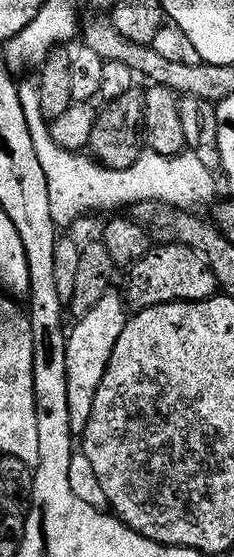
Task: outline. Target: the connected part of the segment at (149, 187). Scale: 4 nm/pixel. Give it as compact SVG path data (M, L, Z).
M33 76L24 81L21 80L18 83L17 91L19 92L19 104L23 107L23 114L31 135L32 148L35 149L35 156L39 156L43 176L47 176L47 196L51 196L51 216L59 228L71 225L76 218L83 217L88 210L113 210L109 212L117 212L120 211L117 210L120 206L129 208L135 202L166 202L178 208L201 208L197 206L205 206L208 202L214 201L213 203L216 203L218 201L215 174L208 171L206 165L202 165L202 161L190 152L176 154L170 158L145 152L142 153L139 160L135 160L135 164L131 164L131 168L126 170L108 170L107 167L100 164L89 166L90 159L88 157L71 150L64 150L55 144L52 138L52 127L41 112L39 80Z

